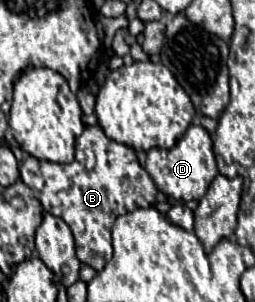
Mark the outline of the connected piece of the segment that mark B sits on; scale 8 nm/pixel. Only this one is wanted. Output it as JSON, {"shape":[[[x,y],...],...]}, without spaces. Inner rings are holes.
{"shape":[[[86,126],[76,140],[76,158],[70,164],[54,164],[38,158],[28,158],[20,166],[20,176],[28,184],[34,196],[42,202],[48,214],[60,216],[72,230],[76,242],[76,256],[82,264],[102,270],[112,258],[110,228],[112,222],[128,214],[130,210],[156,204],[156,186],[148,172],[138,164],[138,158],[130,146],[108,138],[100,126]],[[80,142],[80,146],[78,146]],[[84,150],[94,152],[94,168],[86,168]]]}

